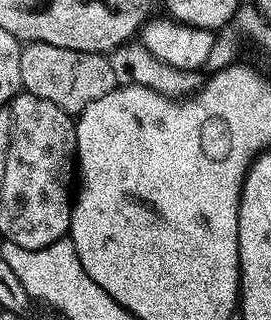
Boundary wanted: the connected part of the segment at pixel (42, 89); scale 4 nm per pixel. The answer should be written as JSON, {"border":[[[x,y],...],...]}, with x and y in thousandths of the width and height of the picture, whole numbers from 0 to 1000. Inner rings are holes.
{"border":[[[103,128],[77,150],[77,259],[137,309],[210,322],[210,334],[266,359],[292,356],[343,309],[373,309],[373,297],[402,297],[432,272],[417,213],[384,169],[255,159],[255,147],[196,147],[196,134],[148,128]]]}

